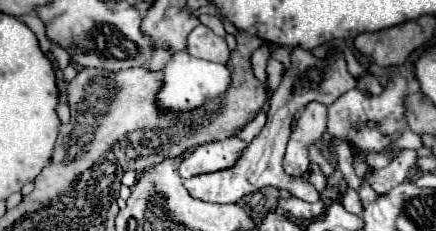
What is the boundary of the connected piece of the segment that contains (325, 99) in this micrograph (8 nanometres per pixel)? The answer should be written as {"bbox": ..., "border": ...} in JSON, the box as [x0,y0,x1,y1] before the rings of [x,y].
{"bbox":[183,48,357,204],"border":[[[289,48],[291,52],[291,66],[285,72],[279,88],[273,92],[271,102],[269,102],[269,112],[267,112],[267,124],[261,130],[261,134],[249,144],[247,152],[239,158],[239,162],[223,172],[215,172],[215,174],[199,174],[193,176],[189,180],[183,180],[187,192],[193,198],[201,198],[205,202],[215,202],[215,204],[235,204],[239,200],[243,200],[247,194],[253,194],[265,186],[273,186],[273,188],[285,188],[289,190],[293,196],[305,200],[305,202],[317,202],[319,200],[319,192],[313,188],[313,184],[309,184],[305,178],[293,178],[287,176],[283,172],[283,148],[287,146],[289,134],[291,134],[291,120],[293,114],[297,110],[301,110],[305,104],[309,104],[311,100],[317,100],[321,104],[333,104],[341,92],[339,92],[339,84],[341,84],[341,76],[343,76],[343,94],[351,88],[357,86],[357,80],[349,74],[347,70],[347,62],[345,56],[339,48],[329,48],[327,54],[323,58],[317,58],[311,50],[305,48]]]}

